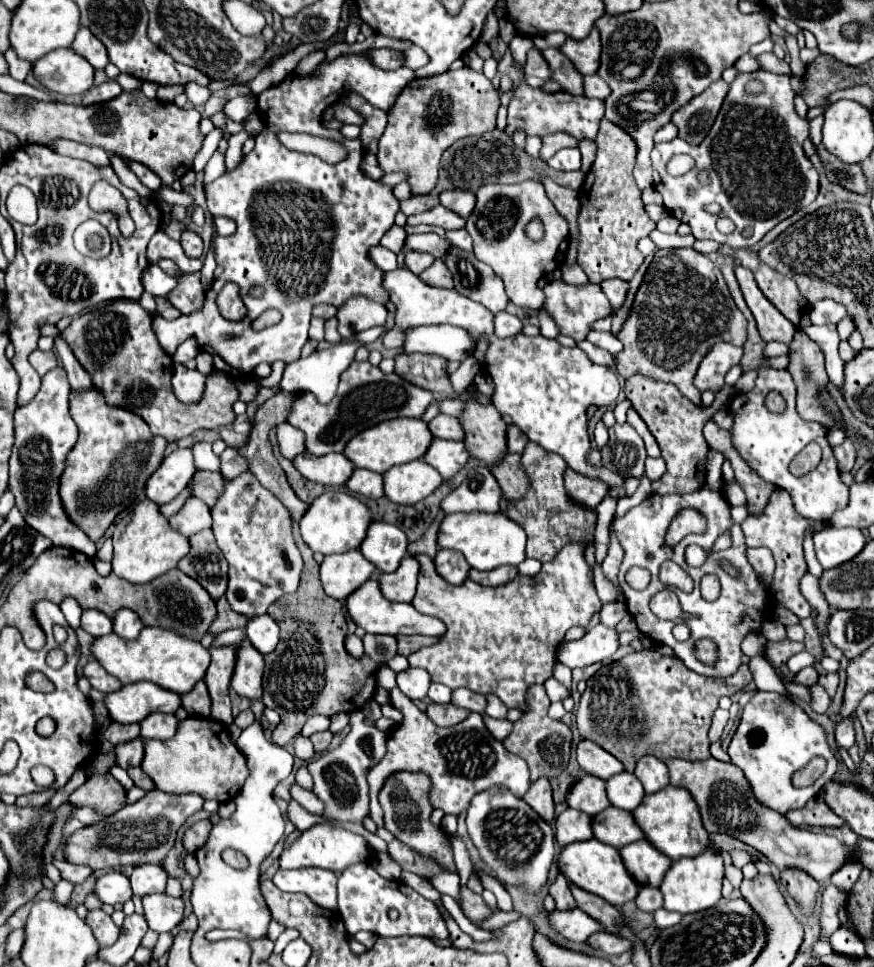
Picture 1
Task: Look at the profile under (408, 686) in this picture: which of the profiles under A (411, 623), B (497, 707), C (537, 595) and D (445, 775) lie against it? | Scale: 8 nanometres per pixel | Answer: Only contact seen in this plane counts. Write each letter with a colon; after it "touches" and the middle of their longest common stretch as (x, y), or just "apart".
A: apart
B: apart
C: touches (424, 669)
D: touches (405, 695)

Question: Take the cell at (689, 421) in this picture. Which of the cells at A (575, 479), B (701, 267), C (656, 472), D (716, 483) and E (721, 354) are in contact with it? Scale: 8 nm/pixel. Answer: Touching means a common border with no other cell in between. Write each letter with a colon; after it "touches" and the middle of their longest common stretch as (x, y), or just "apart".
A: apart
B: touches (666, 382)
C: touches (664, 472)
D: touches (705, 467)
E: touches (721, 390)

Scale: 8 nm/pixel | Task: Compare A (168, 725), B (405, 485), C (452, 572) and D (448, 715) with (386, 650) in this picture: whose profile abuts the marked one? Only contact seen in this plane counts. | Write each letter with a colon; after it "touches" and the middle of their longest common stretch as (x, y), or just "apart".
A: apart
B: apart
C: apart
D: apart

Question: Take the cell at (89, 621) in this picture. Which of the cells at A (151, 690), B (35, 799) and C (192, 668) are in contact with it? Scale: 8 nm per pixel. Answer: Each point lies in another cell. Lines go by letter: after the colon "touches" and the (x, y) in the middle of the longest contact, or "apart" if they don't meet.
A: apart
B: apart
C: touches (103, 635)

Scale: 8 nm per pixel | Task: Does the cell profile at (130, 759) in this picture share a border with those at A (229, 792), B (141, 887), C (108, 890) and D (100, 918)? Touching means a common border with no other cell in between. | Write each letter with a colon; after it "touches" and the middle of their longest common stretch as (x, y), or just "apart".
A: touches (143, 752)
B: apart
C: apart
D: apart

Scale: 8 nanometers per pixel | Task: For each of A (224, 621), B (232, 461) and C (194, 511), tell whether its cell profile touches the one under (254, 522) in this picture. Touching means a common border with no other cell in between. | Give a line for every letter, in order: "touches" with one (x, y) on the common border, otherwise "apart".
A: touches (234, 609)
B: touches (237, 475)
C: touches (211, 517)

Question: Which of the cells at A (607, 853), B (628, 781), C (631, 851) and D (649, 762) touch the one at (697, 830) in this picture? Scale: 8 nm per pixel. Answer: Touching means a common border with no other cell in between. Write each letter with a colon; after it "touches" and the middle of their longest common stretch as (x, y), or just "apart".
A: apart
B: touches (639, 803)
C: touches (657, 849)
D: touches (658, 790)

